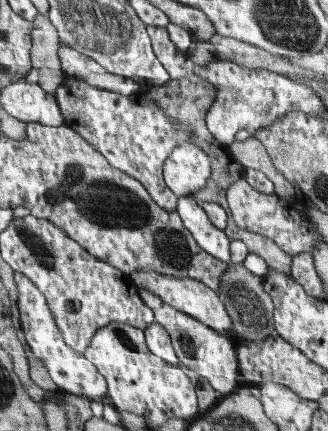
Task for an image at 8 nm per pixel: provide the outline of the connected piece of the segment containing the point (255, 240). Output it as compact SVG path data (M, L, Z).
M233 217L228 220L228 227L225 231L231 241L240 239L240 241L246 242L249 251L263 258L269 267L274 267L280 273L291 275L293 257L288 255L288 252L284 251L275 240L262 234L246 233L236 224Z

